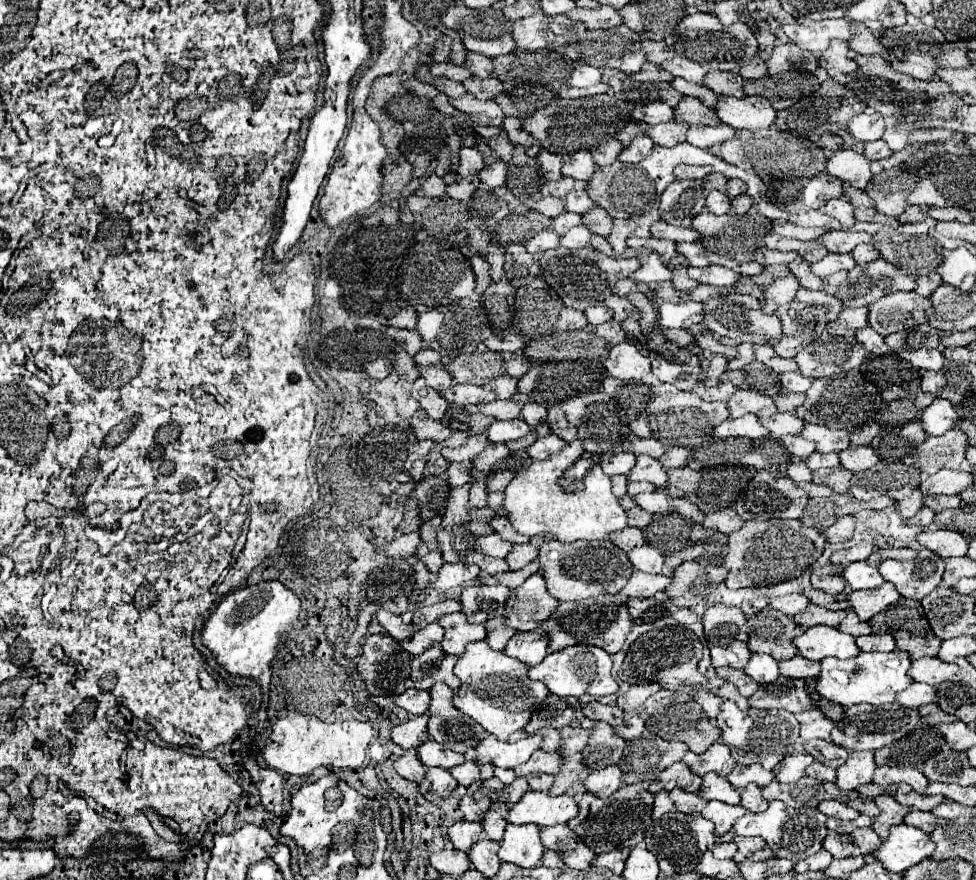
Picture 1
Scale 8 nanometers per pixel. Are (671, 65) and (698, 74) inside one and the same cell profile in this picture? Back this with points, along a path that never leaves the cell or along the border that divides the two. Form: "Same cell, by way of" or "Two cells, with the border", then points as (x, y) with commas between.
Same cell, by way of (686, 71)

